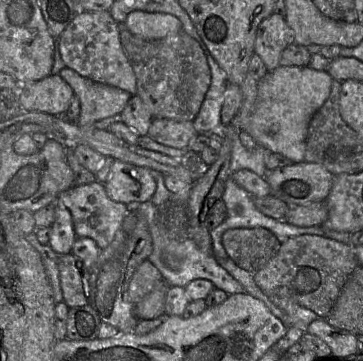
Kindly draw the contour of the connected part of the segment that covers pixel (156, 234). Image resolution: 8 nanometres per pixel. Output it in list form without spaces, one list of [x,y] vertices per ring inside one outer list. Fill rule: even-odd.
[[[146,201],[129,208],[136,209],[146,219],[153,244],[153,250],[148,260],[155,265],[162,276],[162,280],[169,286],[184,288],[192,280],[206,279],[212,282],[215,288],[223,290],[228,295],[246,293],[244,287],[218,264],[217,258],[202,251],[194,240],[190,238],[184,240],[171,238],[161,222],[160,209],[152,201]],[[172,257],[178,260],[177,269],[171,269],[166,265],[166,258]]]

